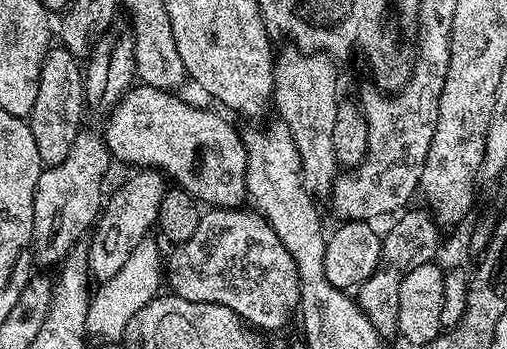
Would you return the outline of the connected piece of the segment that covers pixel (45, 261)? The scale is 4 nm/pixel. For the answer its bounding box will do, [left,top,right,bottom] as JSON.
[32,129,112,269]

